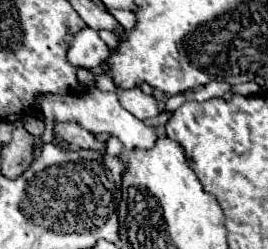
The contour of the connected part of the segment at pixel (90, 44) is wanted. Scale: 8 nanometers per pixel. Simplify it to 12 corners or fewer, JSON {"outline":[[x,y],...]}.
{"outline":[[92,28],[74,34],[66,60],[74,68],[94,70],[108,46]]}

